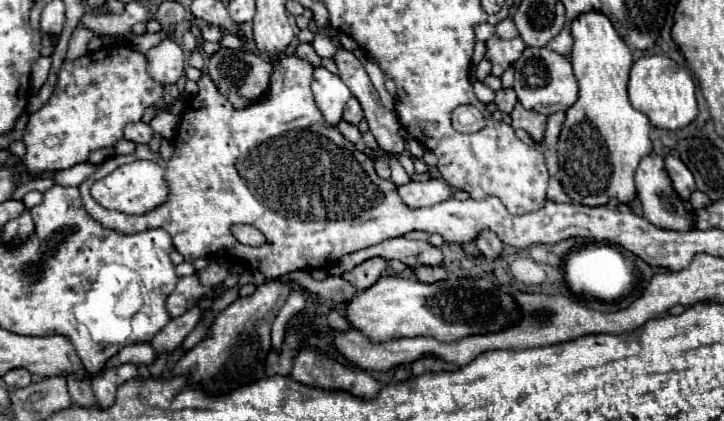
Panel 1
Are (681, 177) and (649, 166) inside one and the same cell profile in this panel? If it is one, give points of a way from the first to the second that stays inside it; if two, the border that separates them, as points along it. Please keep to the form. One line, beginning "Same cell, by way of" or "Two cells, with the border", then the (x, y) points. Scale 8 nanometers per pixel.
Two cells, with the border (664, 155), (665, 164), (668, 173), (671, 175), (672, 185), (674, 186), (674, 189), (678, 192), (678, 195), (682, 197), (682, 199), (689, 200)

